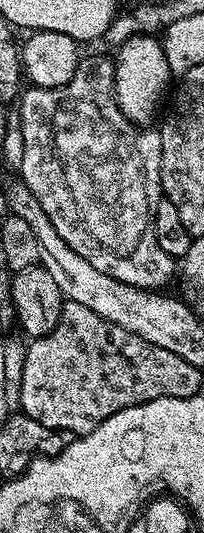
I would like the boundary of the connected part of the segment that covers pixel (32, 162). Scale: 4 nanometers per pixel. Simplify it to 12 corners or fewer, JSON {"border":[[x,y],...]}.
{"border":[[113,59],[27,87],[20,180],[96,270],[165,289],[162,134]]}

